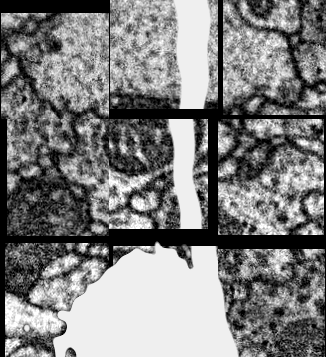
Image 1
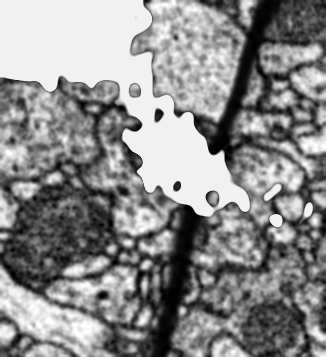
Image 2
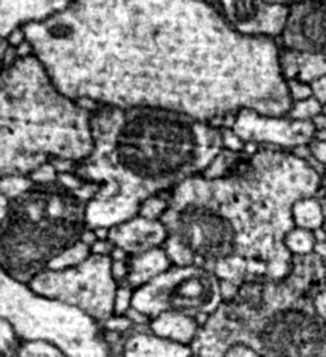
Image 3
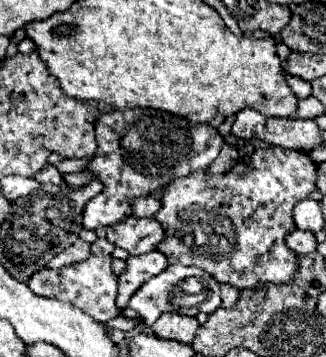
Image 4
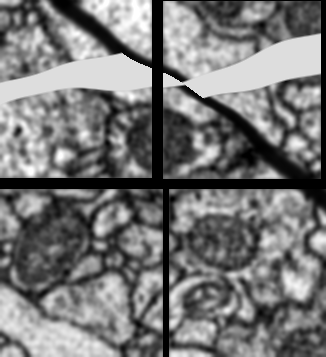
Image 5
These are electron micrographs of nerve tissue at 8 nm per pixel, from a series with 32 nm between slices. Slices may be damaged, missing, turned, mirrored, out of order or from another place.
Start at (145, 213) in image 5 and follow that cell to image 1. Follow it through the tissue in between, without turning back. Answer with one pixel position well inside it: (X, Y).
(146, 203)

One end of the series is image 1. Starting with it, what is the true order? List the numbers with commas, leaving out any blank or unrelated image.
1, 2, 3, 4, 5

